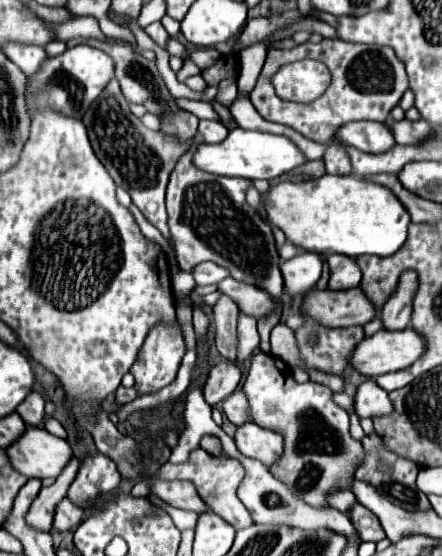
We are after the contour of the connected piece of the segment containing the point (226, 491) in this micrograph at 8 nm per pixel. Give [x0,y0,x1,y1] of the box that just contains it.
[154,448,254,530]

